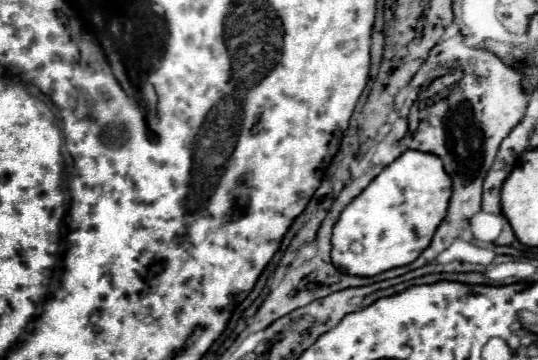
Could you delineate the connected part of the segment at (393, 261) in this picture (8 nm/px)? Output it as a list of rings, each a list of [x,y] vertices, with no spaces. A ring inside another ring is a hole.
[[[418,150],[400,154],[386,172],[380,172],[362,194],[344,208],[334,224],[334,266],[354,276],[376,276],[390,268],[414,262],[444,220],[450,196],[452,180],[446,176],[438,156]]]

